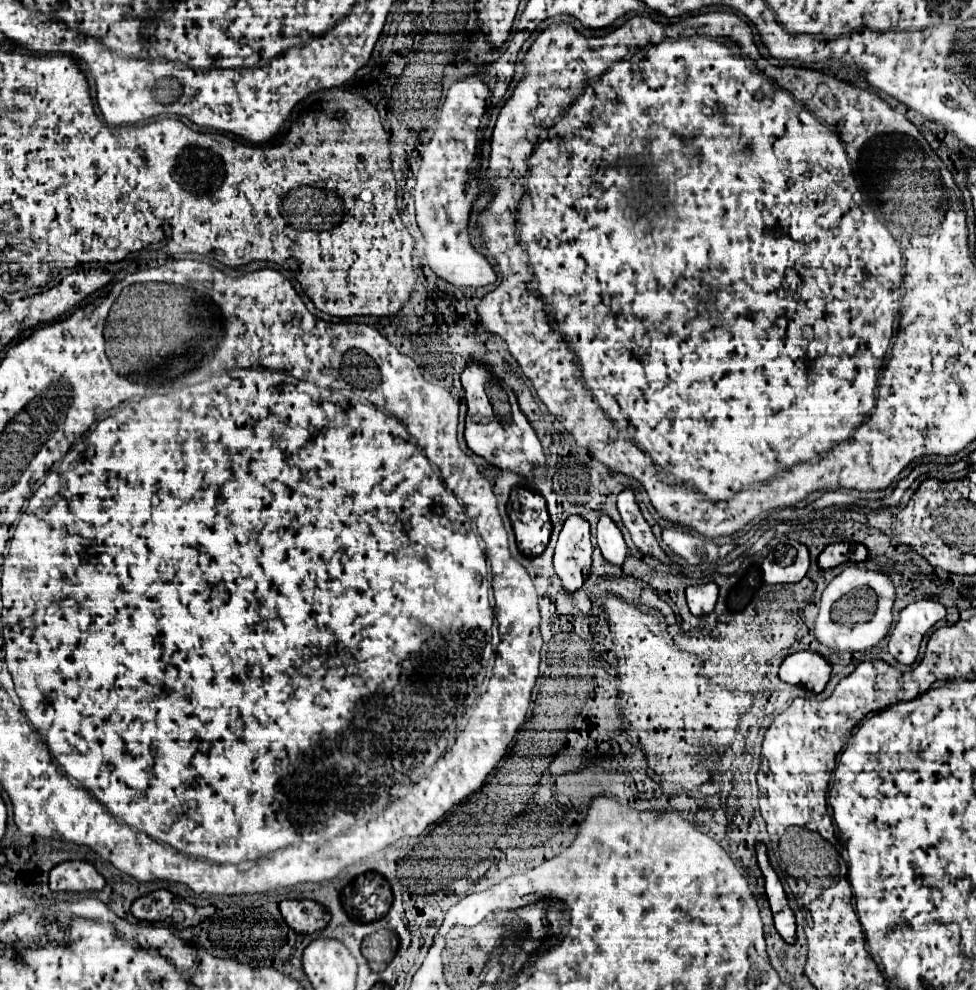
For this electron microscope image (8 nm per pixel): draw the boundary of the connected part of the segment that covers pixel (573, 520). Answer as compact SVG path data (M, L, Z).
M570 516L558 536L554 550L554 570L562 580L566 592L576 592L582 588L584 580L590 574L592 542L590 526L580 516Z

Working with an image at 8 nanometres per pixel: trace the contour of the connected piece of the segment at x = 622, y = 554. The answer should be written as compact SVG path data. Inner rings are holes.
M602 516L598 522L598 548L602 550L602 556L606 562L620 566L626 558L626 542L622 538L622 532L618 530L618 526L608 518Z

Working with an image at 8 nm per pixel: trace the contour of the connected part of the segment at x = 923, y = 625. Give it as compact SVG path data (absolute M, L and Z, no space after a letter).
M918 600L900 610L900 618L890 634L888 652L900 664L912 664L918 656L922 636L946 616L946 608L934 600Z

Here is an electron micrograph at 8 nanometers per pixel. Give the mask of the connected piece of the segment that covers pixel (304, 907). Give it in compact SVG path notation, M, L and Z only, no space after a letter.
M284 900L280 902L280 912L296 934L322 932L330 920L328 910L312 900Z

